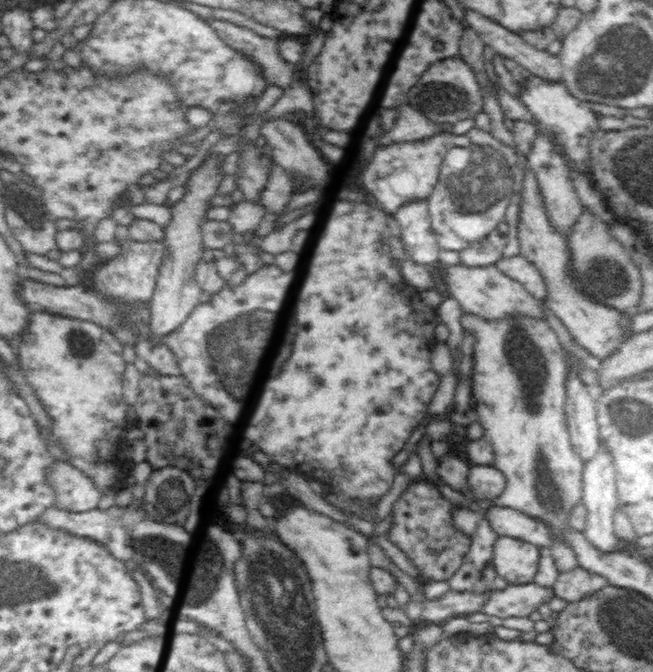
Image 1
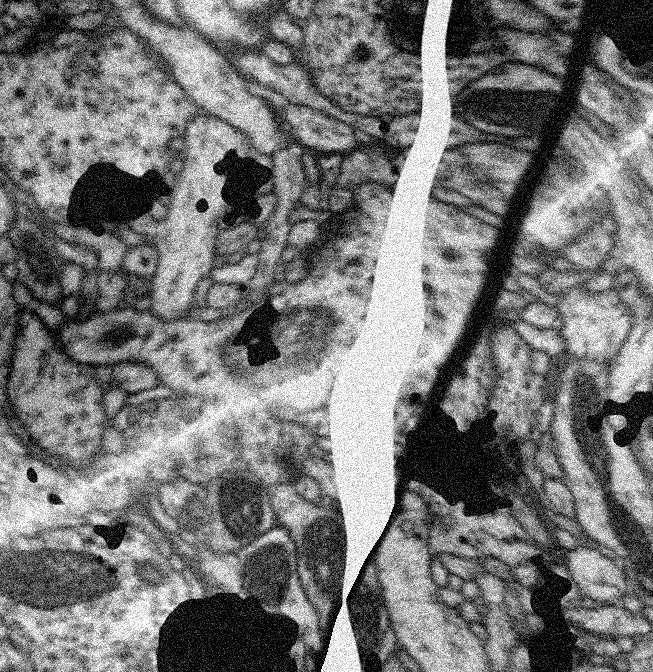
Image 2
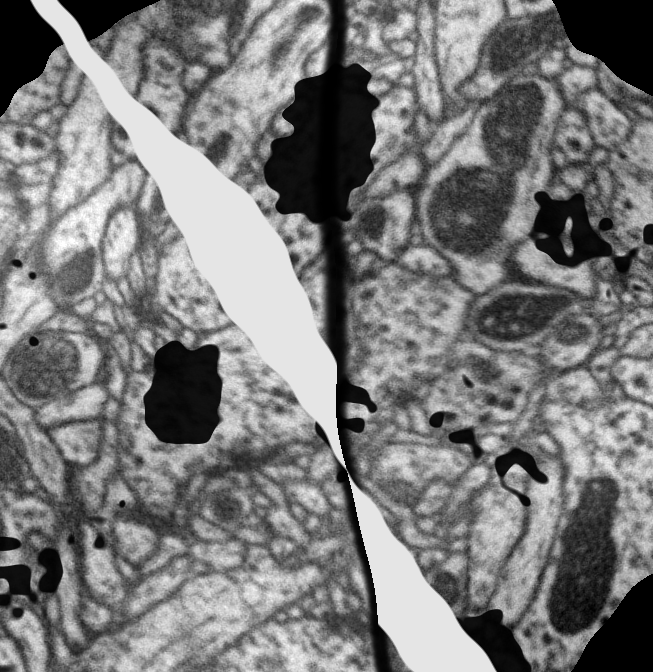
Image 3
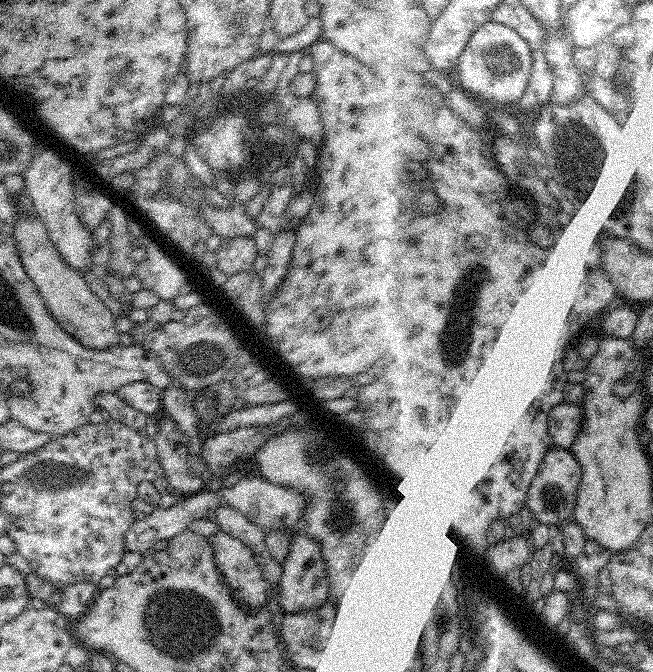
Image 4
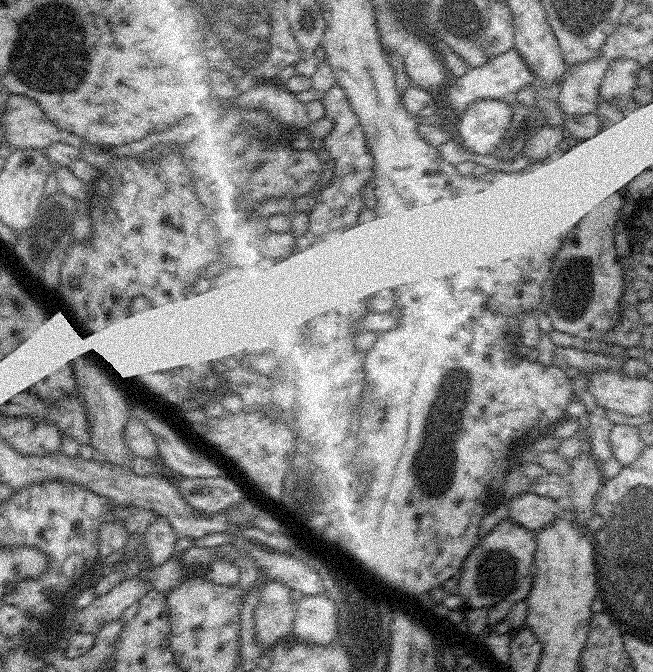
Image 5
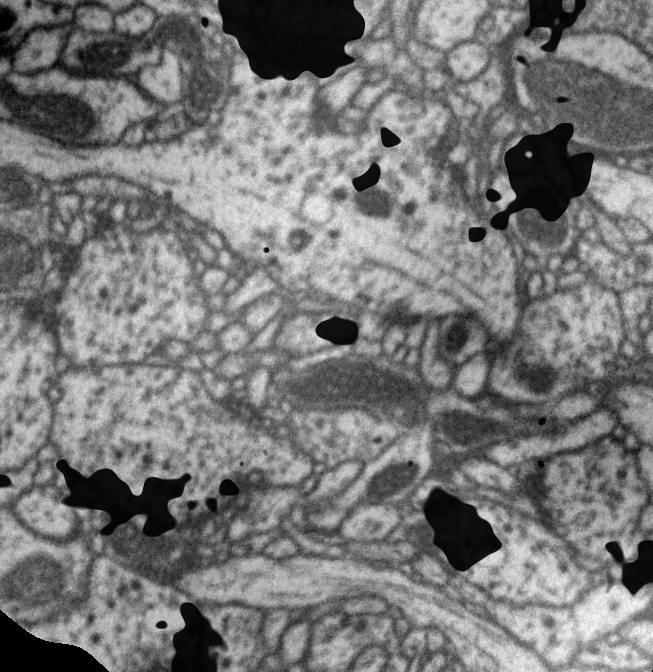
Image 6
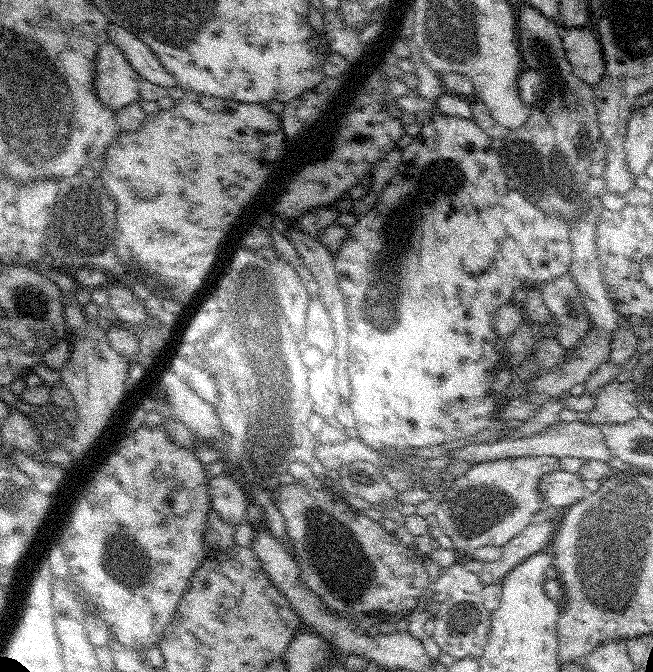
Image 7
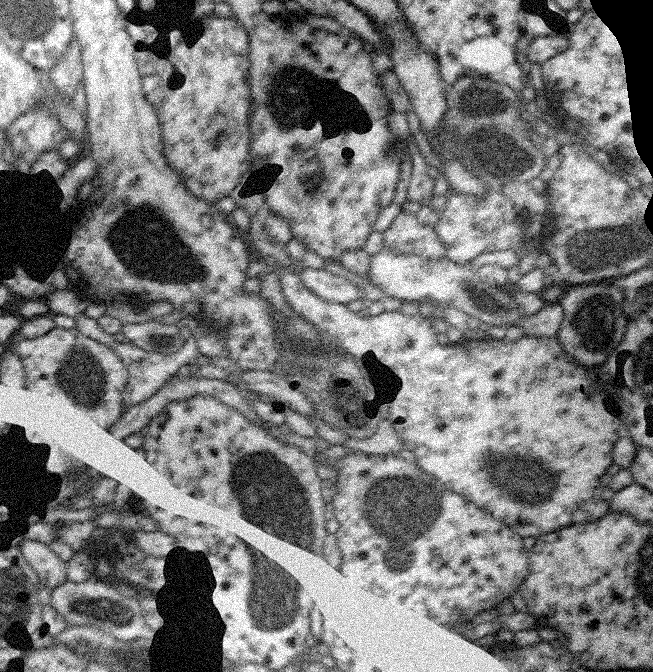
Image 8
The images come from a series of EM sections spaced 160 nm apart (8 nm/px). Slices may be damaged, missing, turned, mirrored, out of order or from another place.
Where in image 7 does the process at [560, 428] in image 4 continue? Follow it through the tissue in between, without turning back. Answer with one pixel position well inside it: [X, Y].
[562, 489]

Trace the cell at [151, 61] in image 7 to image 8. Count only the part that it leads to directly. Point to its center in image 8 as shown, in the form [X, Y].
[635, 500]

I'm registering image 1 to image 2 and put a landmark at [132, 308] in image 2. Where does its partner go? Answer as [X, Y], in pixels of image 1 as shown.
[136, 281]

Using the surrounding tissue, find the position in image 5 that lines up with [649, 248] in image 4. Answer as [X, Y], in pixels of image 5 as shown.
[600, 369]

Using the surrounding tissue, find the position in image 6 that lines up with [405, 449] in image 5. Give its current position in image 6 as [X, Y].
[413, 260]

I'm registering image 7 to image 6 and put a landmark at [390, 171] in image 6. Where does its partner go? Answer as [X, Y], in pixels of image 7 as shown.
[479, 373]

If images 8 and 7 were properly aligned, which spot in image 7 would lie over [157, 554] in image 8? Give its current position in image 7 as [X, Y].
[501, 314]

